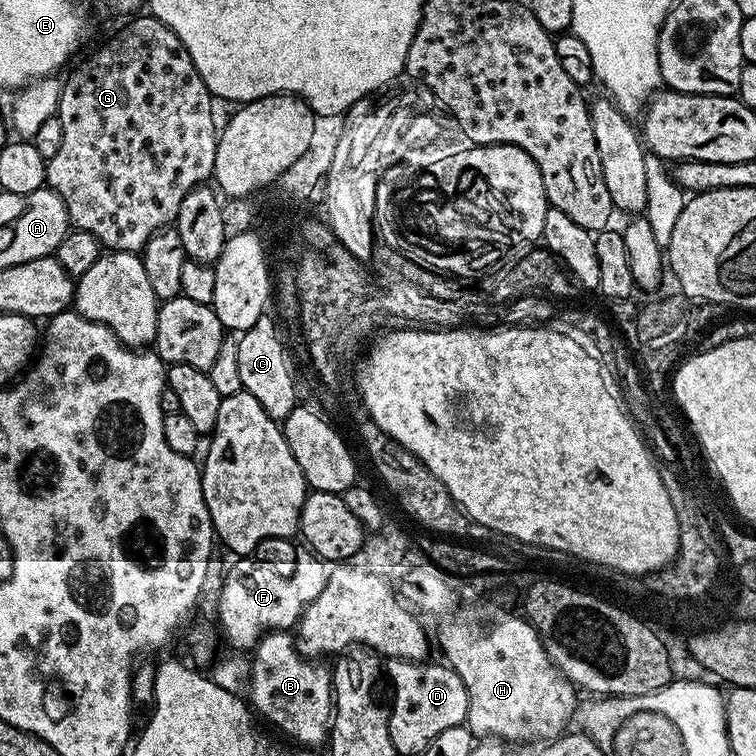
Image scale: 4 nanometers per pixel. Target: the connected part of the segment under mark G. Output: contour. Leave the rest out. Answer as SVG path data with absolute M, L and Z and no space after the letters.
M140 14L132 20L117 36L112 36L97 52L92 52L72 73L68 81L63 81L60 90L60 106L58 115L62 122L62 146L58 146L58 154L46 162L46 184L53 192L58 193L66 206L68 223L75 231L85 231L86 234L94 234L98 242L113 252L143 253L144 247L150 238L171 225L178 214L178 206L182 206L182 198L190 194L190 190L201 187L204 179L209 179L214 170L214 154L216 153L216 137L218 135L218 123L212 117L212 104L214 97L208 91L206 82L198 74L194 62L190 58L190 50L182 46L182 38L157 20L151 14Z

